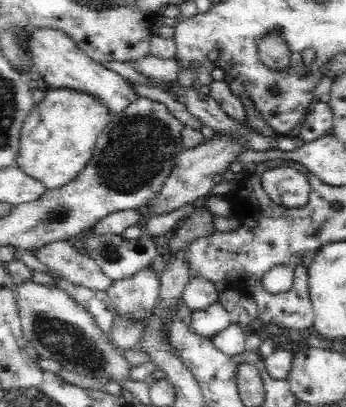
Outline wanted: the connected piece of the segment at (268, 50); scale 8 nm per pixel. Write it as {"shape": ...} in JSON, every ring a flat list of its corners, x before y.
{"shape":[[275,27,274,31,258,34,256,38,258,59,272,71,285,69,291,61,291,50,281,30,280,27]]}

